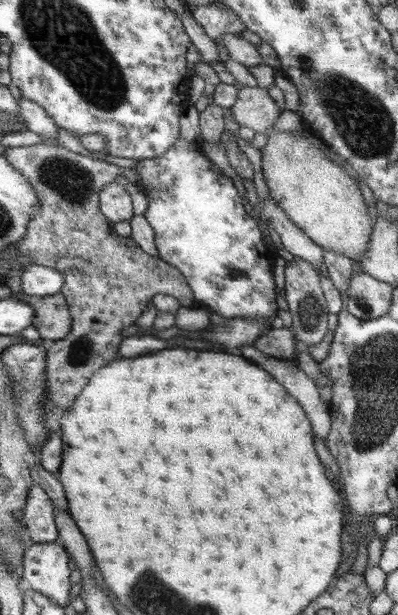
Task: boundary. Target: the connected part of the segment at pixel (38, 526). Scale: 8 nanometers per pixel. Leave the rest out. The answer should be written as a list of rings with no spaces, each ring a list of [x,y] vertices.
[[[33,483],[29,490],[28,503],[23,509],[23,522],[26,526],[31,544],[50,544],[58,542],[62,545],[62,539],[58,535],[58,527],[54,523],[55,507],[48,493]]]

